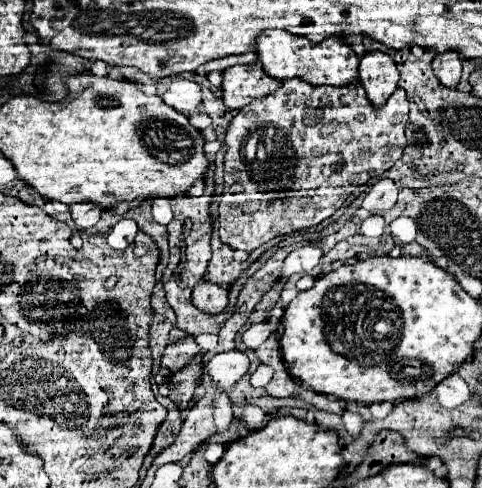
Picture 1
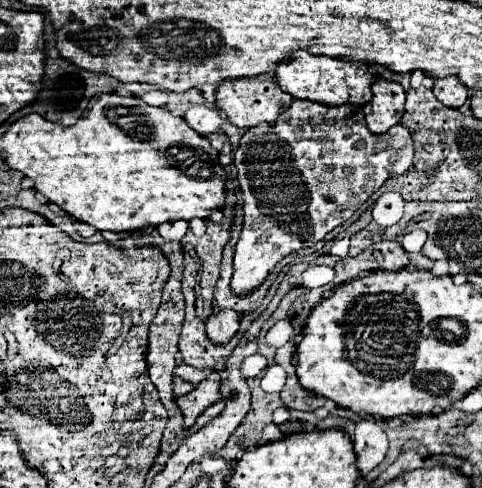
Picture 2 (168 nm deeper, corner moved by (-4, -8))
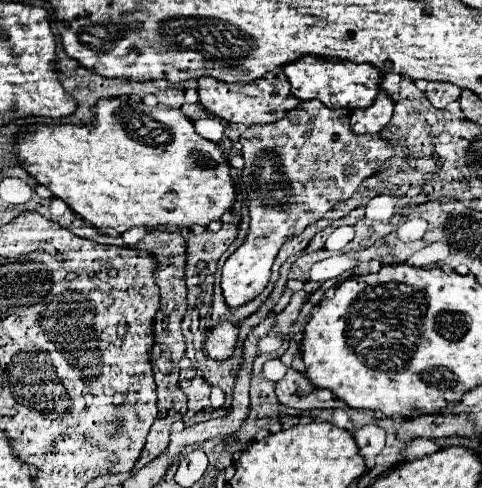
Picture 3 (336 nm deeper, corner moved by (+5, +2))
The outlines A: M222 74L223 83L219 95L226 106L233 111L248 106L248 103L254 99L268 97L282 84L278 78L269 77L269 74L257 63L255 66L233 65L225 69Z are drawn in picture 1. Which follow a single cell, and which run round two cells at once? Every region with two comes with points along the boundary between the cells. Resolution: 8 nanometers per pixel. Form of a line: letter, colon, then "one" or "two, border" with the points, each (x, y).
A: one

